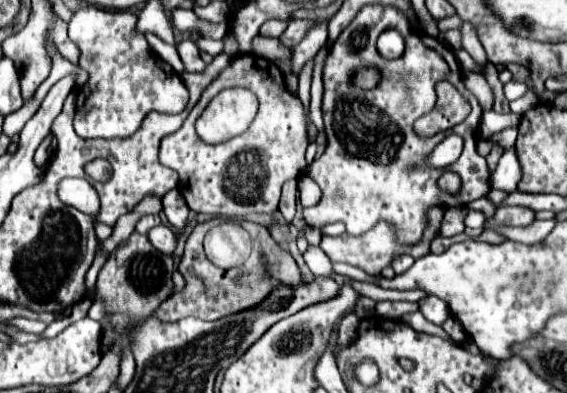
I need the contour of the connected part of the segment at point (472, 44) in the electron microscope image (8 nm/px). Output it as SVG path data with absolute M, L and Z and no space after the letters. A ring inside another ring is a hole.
M463 22L463 26L461 26L459 30L461 30L461 34L463 34L463 48L471 54L471 58L475 60L477 66L485 68L485 66L487 66L487 54L485 54L485 50L483 50L481 42L477 40L477 34L475 34L473 26L471 26L469 22Z

